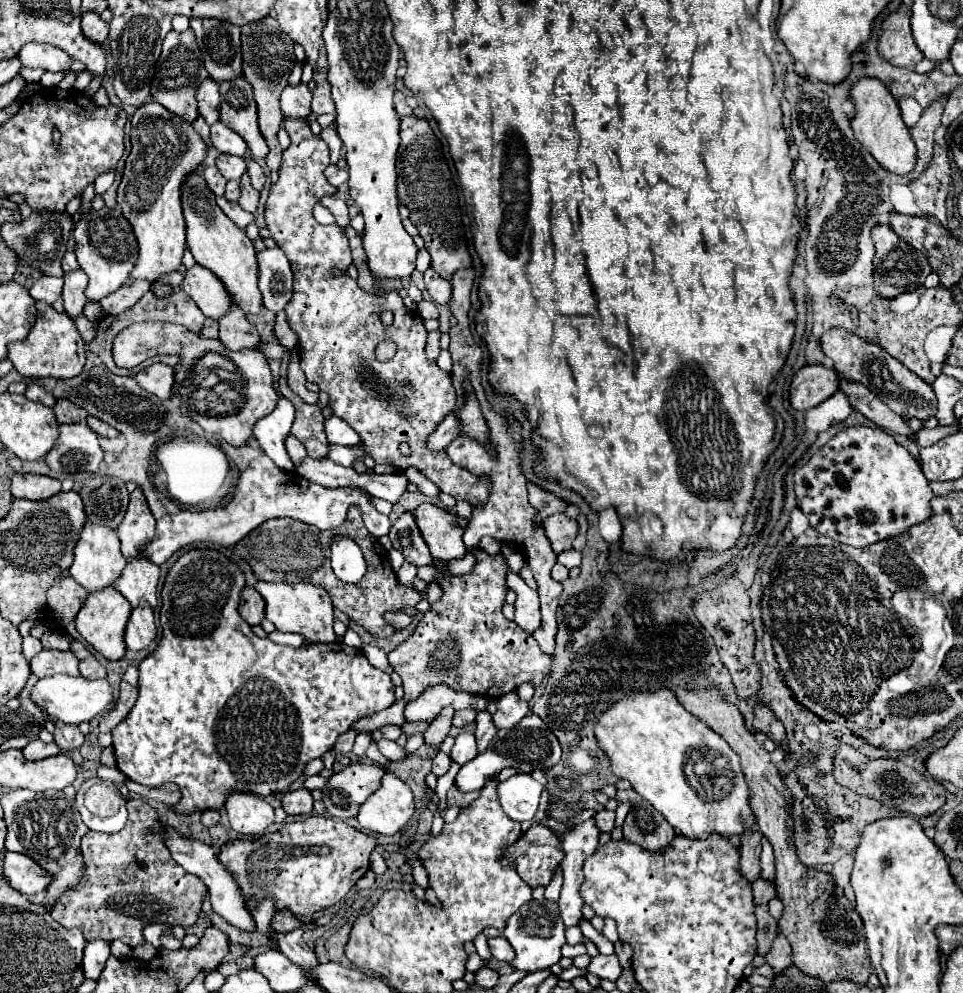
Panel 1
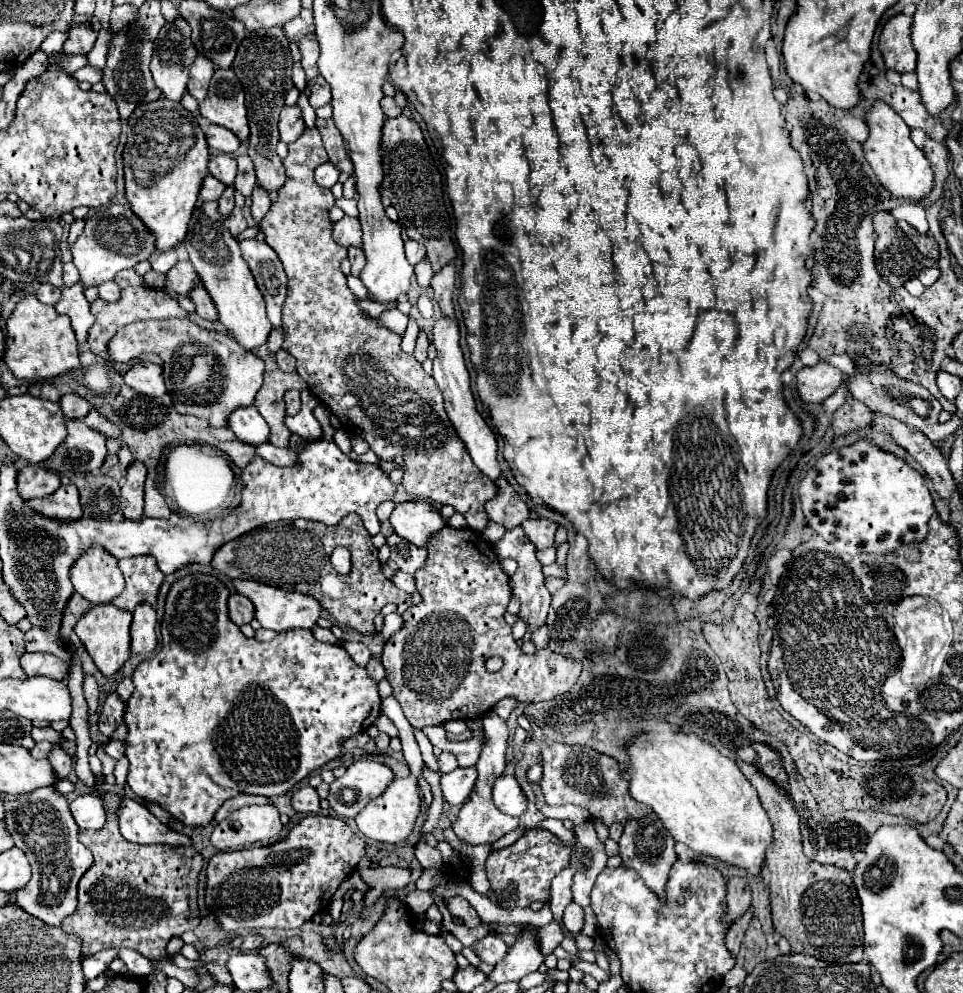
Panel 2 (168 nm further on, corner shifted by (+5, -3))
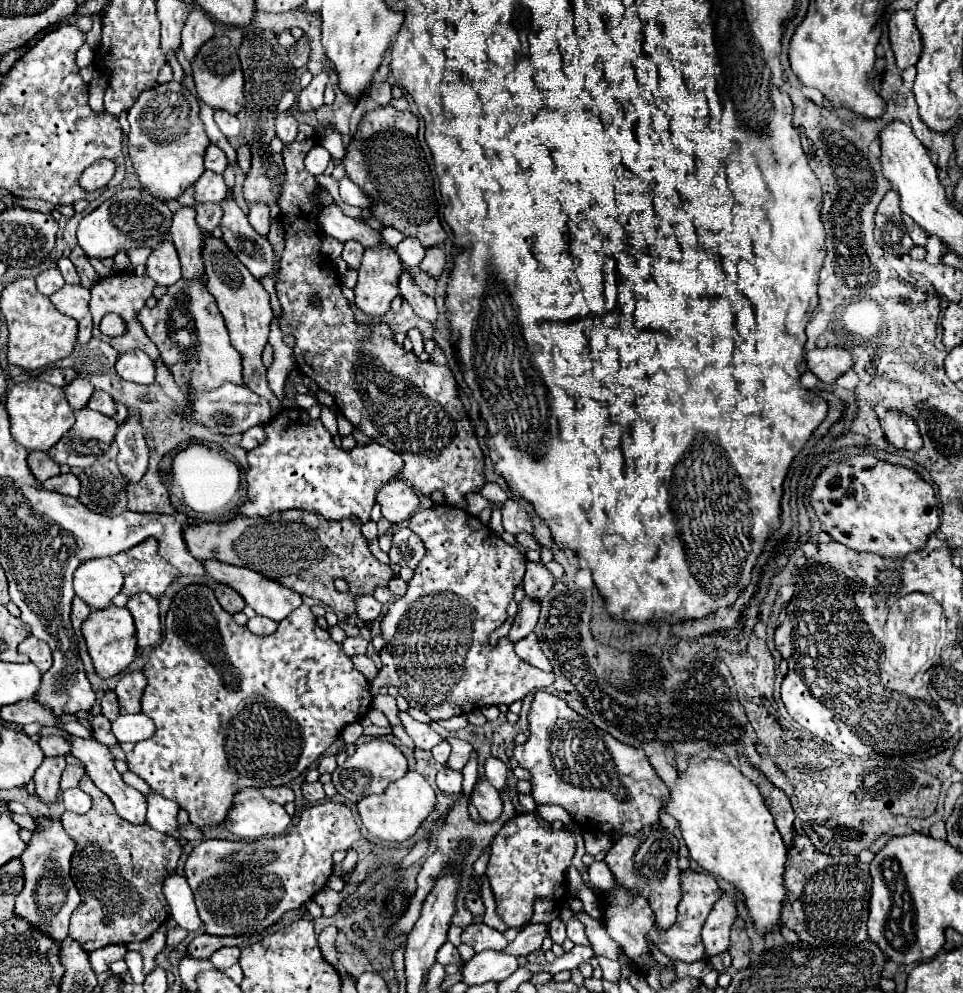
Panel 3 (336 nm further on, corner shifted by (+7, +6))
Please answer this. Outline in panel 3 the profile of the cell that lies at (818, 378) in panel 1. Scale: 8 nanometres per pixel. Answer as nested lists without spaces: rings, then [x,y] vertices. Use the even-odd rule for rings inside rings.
[[[816,348],[806,354],[806,366],[820,382],[832,384],[852,368],[852,356],[840,348]]]

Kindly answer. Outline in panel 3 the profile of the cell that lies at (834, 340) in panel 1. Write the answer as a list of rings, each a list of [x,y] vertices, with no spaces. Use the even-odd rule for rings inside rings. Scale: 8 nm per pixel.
[[[888,408],[886,414],[880,416],[880,424],[884,428],[886,440],[896,448],[906,448],[912,452],[922,448],[916,420],[910,414],[900,412],[896,408]]]

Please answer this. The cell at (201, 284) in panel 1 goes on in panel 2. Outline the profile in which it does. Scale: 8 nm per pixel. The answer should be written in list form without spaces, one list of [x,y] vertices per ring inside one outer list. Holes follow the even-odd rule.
[[[182,255],[182,261],[178,261],[178,265],[174,265],[166,273],[164,287],[178,293],[178,295],[188,295],[188,291],[196,285],[196,281],[198,281],[198,275],[196,275],[194,267],[190,265],[188,257]]]

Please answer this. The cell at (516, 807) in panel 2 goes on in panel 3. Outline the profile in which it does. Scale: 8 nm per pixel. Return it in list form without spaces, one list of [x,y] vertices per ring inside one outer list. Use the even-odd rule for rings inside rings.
[[[488,758],[484,764],[484,776],[486,780],[496,788],[496,790],[504,790],[506,786],[506,778],[508,778],[508,768],[504,762],[500,762],[498,758]]]

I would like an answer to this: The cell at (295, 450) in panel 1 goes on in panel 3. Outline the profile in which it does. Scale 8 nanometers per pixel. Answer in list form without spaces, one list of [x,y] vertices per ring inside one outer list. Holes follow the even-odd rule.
[[[204,234],[202,260],[204,260],[204,268],[206,268],[206,288],[216,298],[218,310],[222,312],[224,322],[228,326],[232,346],[242,354],[244,384],[252,392],[256,392],[258,396],[268,400],[272,414],[276,418],[282,410],[282,402],[272,394],[268,380],[266,380],[266,366],[262,364],[262,350],[264,350],[264,344],[268,342],[268,328],[270,328],[270,320],[274,316],[272,306],[270,306],[270,296],[262,288],[262,284],[248,272],[248,268],[244,268],[244,264],[240,264],[240,260],[236,260],[236,256],[230,252],[228,244],[222,238]]]

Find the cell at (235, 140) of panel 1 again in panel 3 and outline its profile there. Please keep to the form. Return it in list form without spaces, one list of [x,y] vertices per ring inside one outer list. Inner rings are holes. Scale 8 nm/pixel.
[[[216,110],[214,112],[214,122],[218,124],[218,128],[222,130],[222,134],[226,138],[234,138],[240,134],[240,122],[236,116],[228,114],[228,112],[222,112],[222,110]]]

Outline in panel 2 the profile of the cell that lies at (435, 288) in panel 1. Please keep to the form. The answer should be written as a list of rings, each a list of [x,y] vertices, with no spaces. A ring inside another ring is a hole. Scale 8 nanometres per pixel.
[[[422,259],[420,265],[414,267],[414,275],[416,275],[418,285],[424,287],[424,289],[428,289],[428,287],[430,287],[430,279],[432,279],[432,275],[434,275],[434,271],[432,271],[432,267],[430,267],[430,261],[428,261],[428,259]]]

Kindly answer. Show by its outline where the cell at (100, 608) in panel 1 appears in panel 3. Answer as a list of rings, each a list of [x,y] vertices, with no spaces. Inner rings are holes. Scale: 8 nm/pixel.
[[[110,606],[104,610],[92,610],[88,620],[82,624],[82,634],[86,638],[88,654],[94,662],[94,668],[100,678],[112,678],[134,660],[136,654],[136,638],[134,638],[134,620],[128,608]]]

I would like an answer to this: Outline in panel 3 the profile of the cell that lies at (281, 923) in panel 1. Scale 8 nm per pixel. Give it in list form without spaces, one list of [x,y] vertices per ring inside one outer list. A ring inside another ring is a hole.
[[[198,934],[188,944],[188,956],[192,958],[210,958],[218,948],[224,946],[238,946],[242,948],[246,944],[244,936],[210,936],[210,934]]]

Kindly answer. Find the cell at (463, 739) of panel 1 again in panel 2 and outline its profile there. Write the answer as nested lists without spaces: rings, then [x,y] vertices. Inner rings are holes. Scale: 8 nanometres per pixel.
[[[440,753],[438,755],[438,767],[440,767],[440,773],[450,773],[450,771],[454,771],[456,767],[458,767],[458,763],[456,763],[456,757],[452,755],[452,753]]]

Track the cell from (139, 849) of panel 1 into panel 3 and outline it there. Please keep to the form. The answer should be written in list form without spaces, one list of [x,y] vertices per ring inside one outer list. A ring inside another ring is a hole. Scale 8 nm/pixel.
[[[88,774],[82,776],[78,784],[86,794],[92,796],[92,808],[86,814],[62,814],[62,826],[64,830],[76,840],[76,854],[72,856],[72,880],[82,896],[82,904],[76,908],[76,912],[70,918],[70,938],[80,942],[84,952],[92,952],[98,948],[104,948],[108,944],[128,944],[128,942],[144,942],[148,940],[168,918],[170,918],[170,906],[168,900],[162,894],[162,884],[166,876],[176,874],[178,860],[182,856],[182,846],[174,836],[162,834],[152,830],[148,824],[128,824],[116,816],[112,802],[108,796],[104,796],[90,780]],[[110,916],[110,924],[104,922],[104,918]]]

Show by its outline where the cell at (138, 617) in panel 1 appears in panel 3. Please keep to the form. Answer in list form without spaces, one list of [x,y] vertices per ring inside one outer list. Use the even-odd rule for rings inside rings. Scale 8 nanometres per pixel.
[[[138,592],[128,600],[128,610],[134,616],[138,646],[154,646],[160,642],[160,616],[156,598],[146,592]]]

